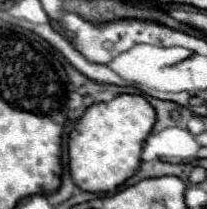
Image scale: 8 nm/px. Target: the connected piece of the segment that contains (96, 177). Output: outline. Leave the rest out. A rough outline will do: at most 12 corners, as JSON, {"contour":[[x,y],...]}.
{"contour":[[142,95],[94,103],[70,133],[70,175],[114,193],[156,123]]}

